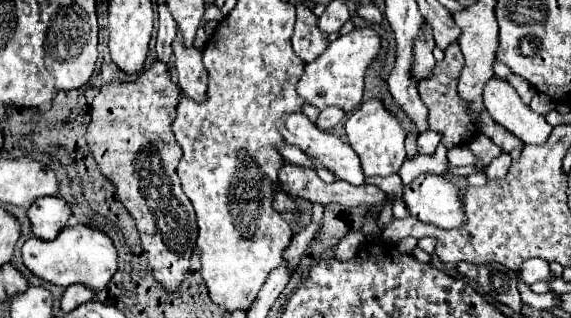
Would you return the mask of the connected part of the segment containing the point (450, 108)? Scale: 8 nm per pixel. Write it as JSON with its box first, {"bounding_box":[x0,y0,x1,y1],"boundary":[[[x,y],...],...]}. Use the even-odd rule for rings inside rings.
{"bounding_box":[419,42,479,150],"boundary":[[[453,42],[445,50],[445,60],[437,62],[435,68],[431,70],[431,76],[427,76],[427,78],[423,78],[419,82],[421,100],[429,110],[429,120],[427,120],[429,130],[435,130],[435,132],[439,132],[443,136],[441,144],[447,150],[451,150],[455,146],[469,144],[479,134],[479,128],[475,126],[475,122],[473,122],[473,118],[469,114],[469,104],[463,98],[459,98],[459,94],[457,94],[457,80],[459,80],[461,68],[463,68],[463,54],[459,50],[459,44]]]}

